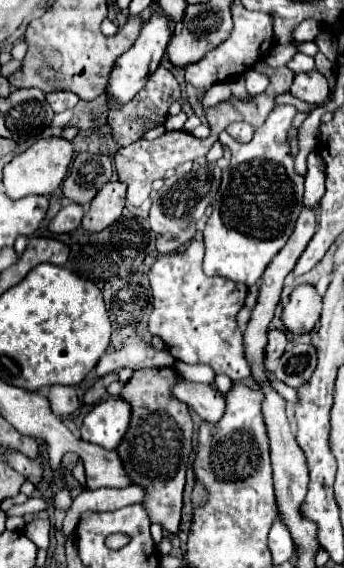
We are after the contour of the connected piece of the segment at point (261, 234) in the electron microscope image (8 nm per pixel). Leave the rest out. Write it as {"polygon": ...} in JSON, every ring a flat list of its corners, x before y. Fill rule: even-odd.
{"polygon":[[290,104,276,106,268,120,256,128,254,138,248,144,240,144,230,138,226,131,219,135,219,141,232,150,230,166,224,170,222,178,222,200,214,206,214,212,204,230,204,274,222,276,234,282,242,282,246,286,254,286,262,276,268,262,280,252,280,248,288,242,294,222,302,210,302,194,304,194,304,178,294,172,294,158,290,154,290,146,286,142,286,130,292,126,292,118,296,108]]}

